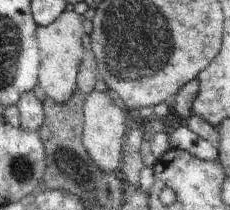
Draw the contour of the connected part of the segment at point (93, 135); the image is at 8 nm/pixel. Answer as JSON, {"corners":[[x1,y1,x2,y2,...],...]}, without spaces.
{"corners":[[95,90,87,94,84,106,84,145,93,158,93,162,107,174,118,173,121,166,121,149,126,134,125,114,111,99,108,92]]}

